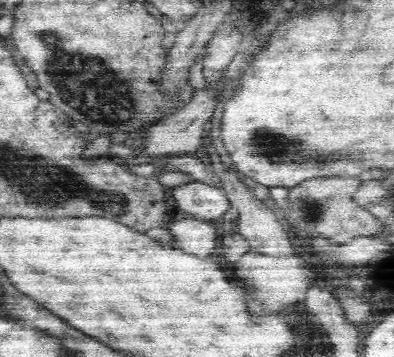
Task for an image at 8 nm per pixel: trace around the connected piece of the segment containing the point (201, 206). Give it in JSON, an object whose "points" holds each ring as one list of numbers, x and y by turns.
{"points":[[195,180,174,188,172,198,178,205,178,214,191,214,209,221,224,217,233,209,231,201,222,189,213,188,203,180]]}

